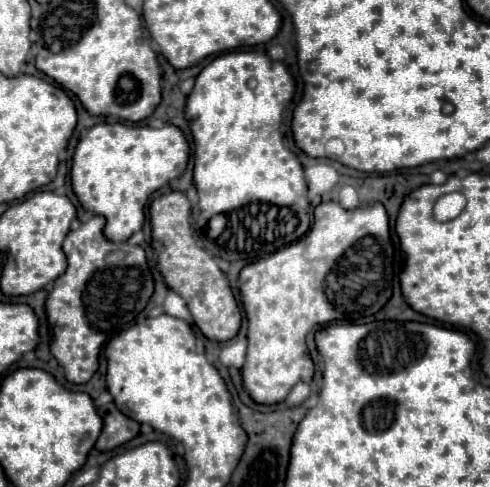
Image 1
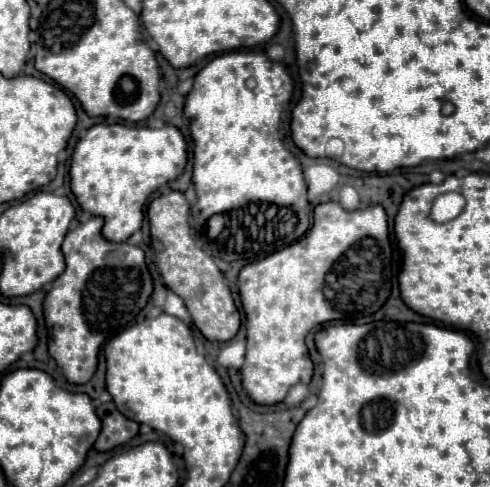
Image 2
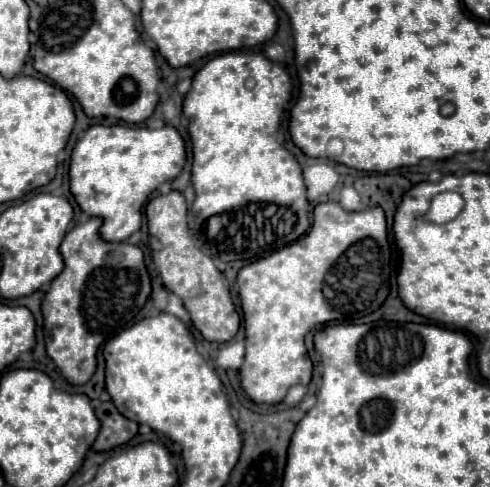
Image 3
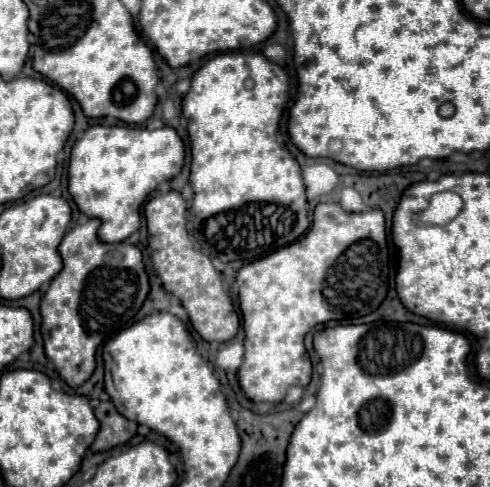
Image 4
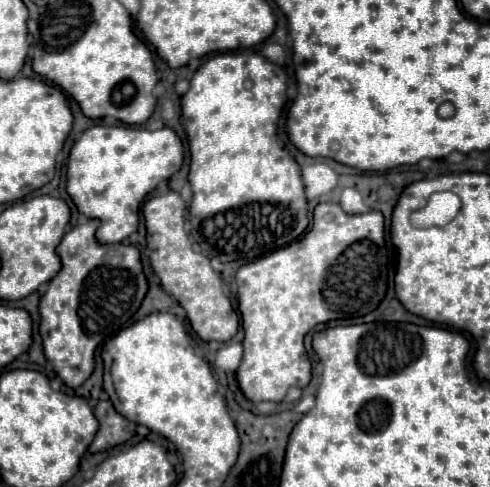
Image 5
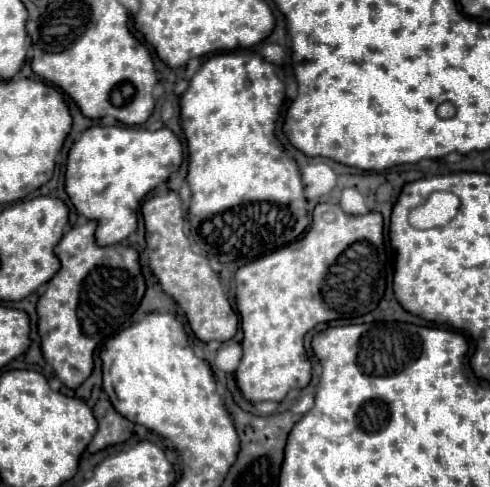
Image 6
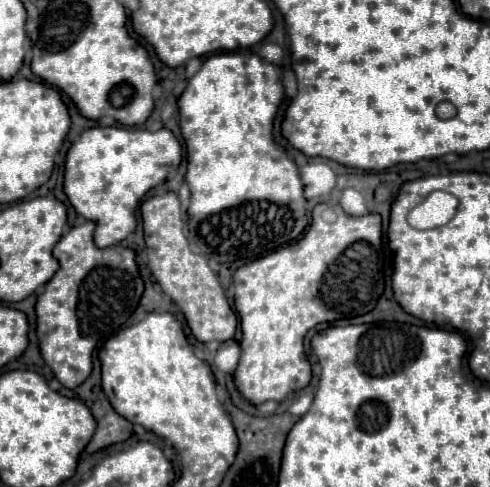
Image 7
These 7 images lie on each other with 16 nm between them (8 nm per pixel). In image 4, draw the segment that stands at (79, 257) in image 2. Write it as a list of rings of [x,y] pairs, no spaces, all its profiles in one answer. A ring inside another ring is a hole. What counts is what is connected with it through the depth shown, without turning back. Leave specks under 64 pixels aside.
[[[92,218],[64,236],[58,246],[64,266],[50,282],[40,302],[40,332],[44,338],[46,358],[54,364],[60,378],[72,388],[84,384],[92,376],[96,368],[96,348],[134,318],[150,290],[142,264],[142,252],[132,244],[100,242],[96,238],[98,226],[100,220]]]

